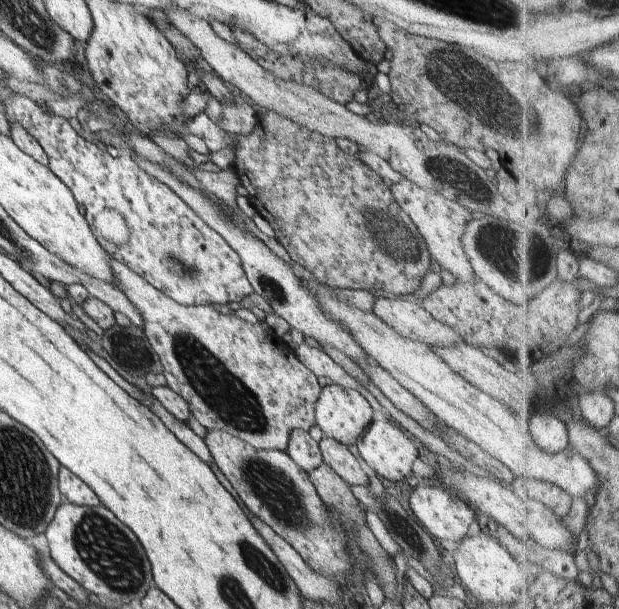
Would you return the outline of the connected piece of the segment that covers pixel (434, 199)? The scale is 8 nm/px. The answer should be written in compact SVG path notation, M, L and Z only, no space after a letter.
M403 178L391 187L392 195L399 208L415 223L419 234L425 241L430 258L439 264L441 269L451 272L457 281L469 283L476 277L469 257L462 245L467 223L476 215L457 201L452 201L437 191L428 191L417 186L409 179Z

